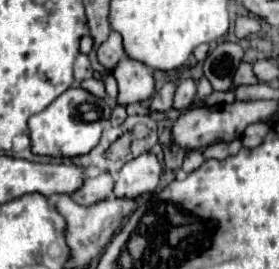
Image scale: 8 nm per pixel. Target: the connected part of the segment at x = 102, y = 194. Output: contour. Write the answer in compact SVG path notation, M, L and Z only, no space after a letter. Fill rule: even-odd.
M100 173L98 177L86 177L82 187L72 193L72 199L80 205L92 205L98 203L100 199L112 197L114 189L114 177L110 173Z

